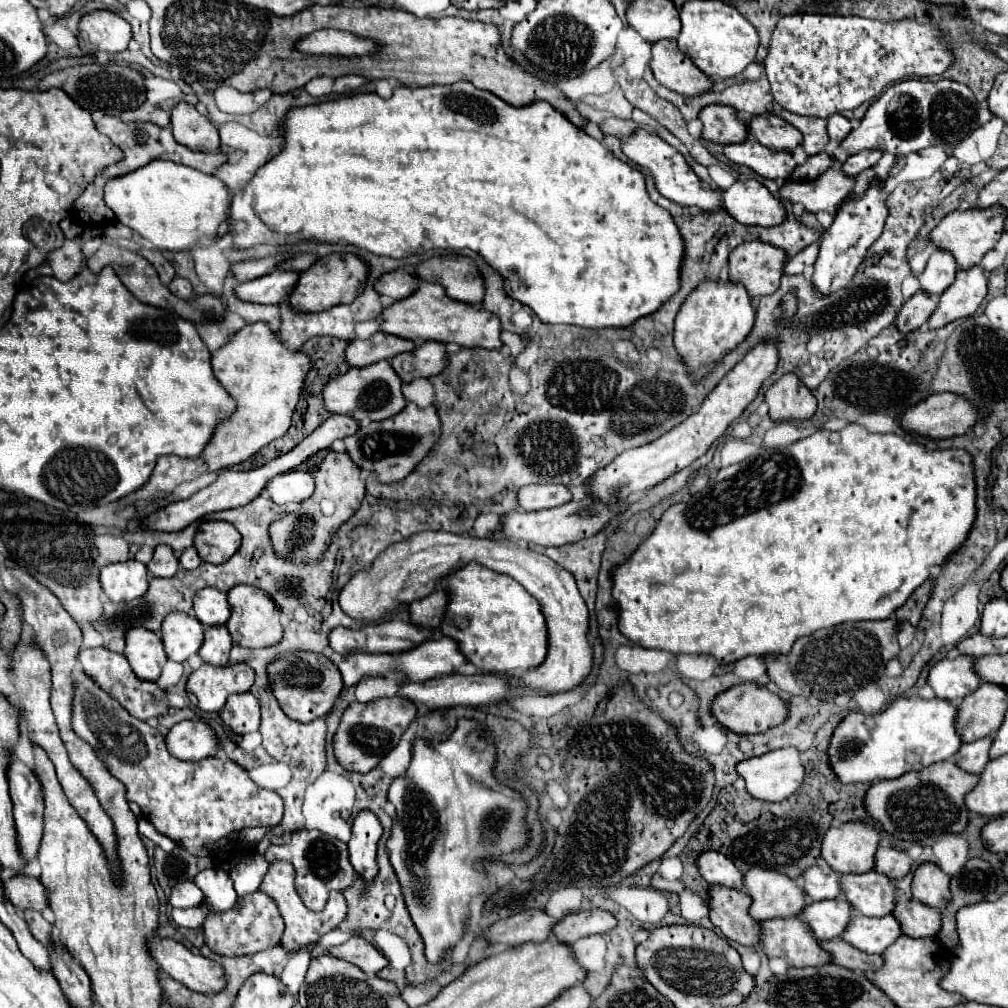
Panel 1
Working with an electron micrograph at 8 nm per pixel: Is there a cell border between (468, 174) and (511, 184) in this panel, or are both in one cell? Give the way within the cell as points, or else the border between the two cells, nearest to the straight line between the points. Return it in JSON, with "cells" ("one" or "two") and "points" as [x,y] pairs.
{"cells":"one","points":[[507,178]]}

